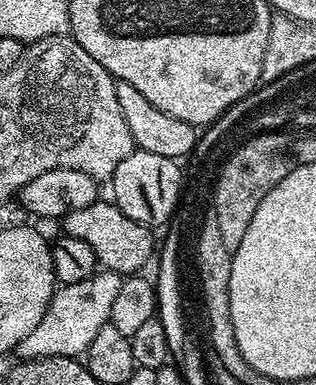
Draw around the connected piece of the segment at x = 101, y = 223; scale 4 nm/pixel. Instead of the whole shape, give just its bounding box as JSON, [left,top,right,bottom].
[62,198,158,278]

